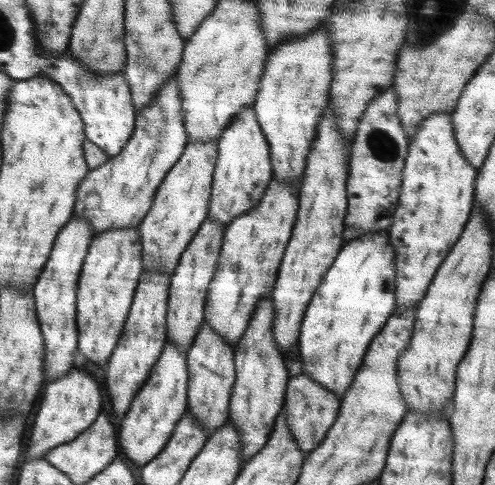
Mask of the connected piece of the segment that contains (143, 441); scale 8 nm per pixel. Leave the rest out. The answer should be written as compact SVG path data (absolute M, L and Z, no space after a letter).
M166 341L163 354L156 361L152 374L148 375L146 384L140 387L120 424L120 446L128 460L132 460L136 466L150 463L170 440L174 427L187 410L190 379L187 353L178 345Z

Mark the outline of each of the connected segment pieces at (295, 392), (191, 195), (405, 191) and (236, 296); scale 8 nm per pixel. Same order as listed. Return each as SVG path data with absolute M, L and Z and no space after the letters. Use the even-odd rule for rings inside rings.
M302 374L290 379L284 406L286 407L286 420L288 420L288 427L291 428L292 436L295 436L300 449L308 454L323 442L327 432L334 426L341 408L341 400L338 399L338 395L334 391L324 388L313 378Z
M191 142L180 155L179 163L159 187L146 218L137 226L142 244L142 275L146 271L174 274L188 244L198 234L204 219L210 215L211 188L219 160L219 142Z
M436 112L426 117L420 123L408 152L407 167L403 171L402 194L394 207L394 222L388 228L389 240L396 250L396 309L412 307L424 298L424 294L427 294L426 288L431 286L436 271L450 254L452 244L456 244L470 219L471 203L474 202L474 181L479 170L469 164L464 156L456 140L452 117L446 112Z
M273 177L273 180L268 183L263 198L260 199L260 203L228 223L220 252L219 266L216 268L215 276L208 288L206 321L218 335L224 336L224 340L232 345L238 345L240 337L244 335L248 323L252 320L252 315L256 312L256 307L259 306L260 299L264 299L264 295L268 295L268 291L272 291L274 288L284 253L287 250L286 244L289 244L288 240L291 240L290 232L292 232L292 228L295 228L294 220L298 218L296 210L299 210L298 190L292 186L292 183L280 183Z

